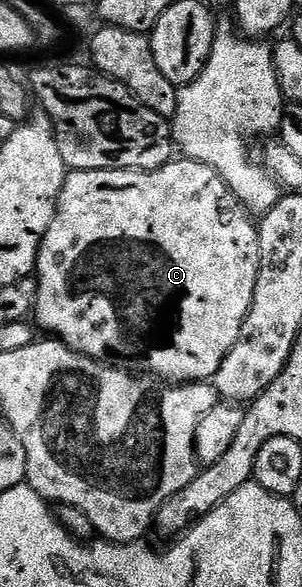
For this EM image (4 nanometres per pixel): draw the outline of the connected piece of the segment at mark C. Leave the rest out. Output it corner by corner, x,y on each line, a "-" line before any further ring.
174,159
169,161
163,167
159,167
155,171
139,171
138,169
79,169
70,172
65,178
61,195
57,198
57,210
51,219
51,227
47,227
47,235
41,240
41,250
37,256
37,267
35,270
35,278
38,285
38,301
35,306
35,316
37,315
36,324
46,329
46,334
52,335
54,338
60,339
69,349
74,349
77,353
81,353
85,357
90,357
96,361
104,361
112,363
114,366
120,367
128,372
138,375
152,377
156,380
166,383
205,383
212,379
219,371
219,367
223,363
223,359
227,359
227,355
231,351
231,347
235,347
235,343
239,339
239,331
243,331
243,323
249,314
251,307
251,299
255,295
255,279
259,275
259,267
261,266
261,252
259,251
259,235
257,234
258,222
251,216
250,210
242,205
241,200
234,195
231,187
227,187
227,183
221,176
217,174
211,167
207,167
198,161
190,161
188,159

